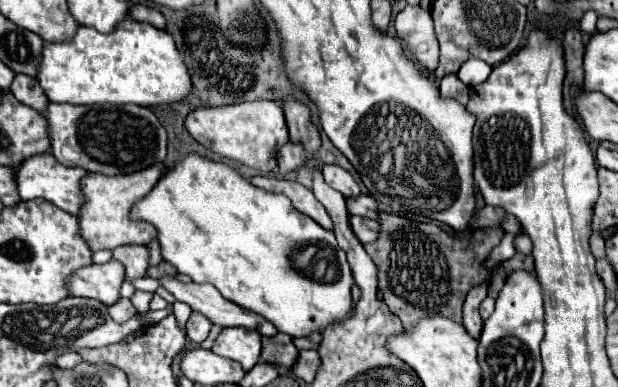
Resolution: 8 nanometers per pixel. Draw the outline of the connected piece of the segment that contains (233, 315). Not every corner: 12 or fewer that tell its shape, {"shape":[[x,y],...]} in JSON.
{"shape":[[164,276],[162,286],[192,312],[222,328],[242,326],[262,336],[274,324],[230,304],[210,284],[182,284]]}

